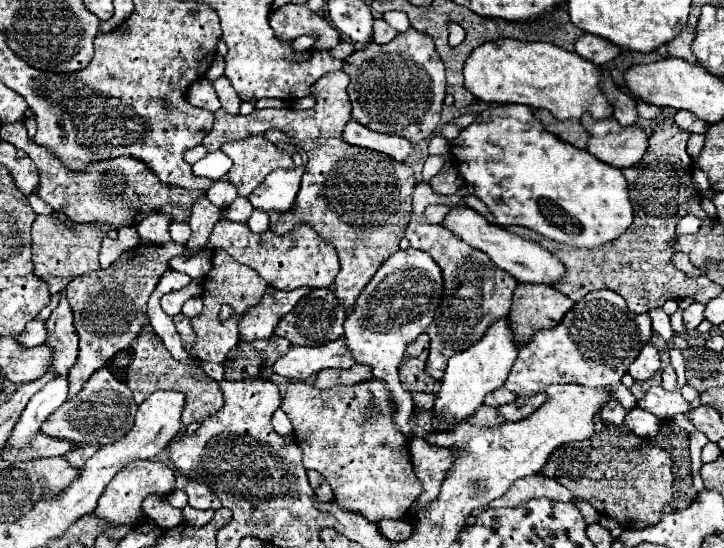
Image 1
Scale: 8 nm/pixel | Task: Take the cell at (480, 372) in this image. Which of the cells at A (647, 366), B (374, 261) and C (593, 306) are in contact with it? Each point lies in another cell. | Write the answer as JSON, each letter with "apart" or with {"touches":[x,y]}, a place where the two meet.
{"A":"apart","B":"apart","C":{"touches":[512,365]}}

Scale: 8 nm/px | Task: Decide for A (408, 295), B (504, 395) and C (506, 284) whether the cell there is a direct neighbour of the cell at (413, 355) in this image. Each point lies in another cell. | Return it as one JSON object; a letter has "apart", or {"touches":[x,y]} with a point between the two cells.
{"A":{"touches":[400,362]},"B":"apart","C":{"touches":[427,359]}}

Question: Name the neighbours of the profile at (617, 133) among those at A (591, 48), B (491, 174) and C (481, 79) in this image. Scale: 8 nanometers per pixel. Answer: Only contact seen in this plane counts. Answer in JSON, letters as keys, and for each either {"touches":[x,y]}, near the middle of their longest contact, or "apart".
{"A":"apart","B":{"touches":[602,160]},"C":{"touches":[593,117]}}

